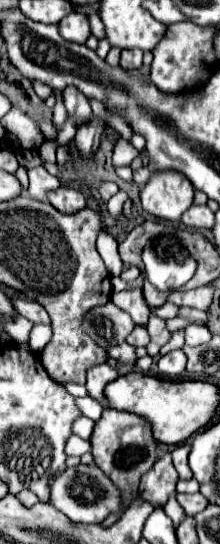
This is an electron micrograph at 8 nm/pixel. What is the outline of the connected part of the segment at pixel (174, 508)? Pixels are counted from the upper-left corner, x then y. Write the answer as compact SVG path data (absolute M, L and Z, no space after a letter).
M166 503L166 505L164 505L164 511L166 511L166 515L172 519L174 527L176 527L184 517L186 517L184 509L182 509L178 503Z

